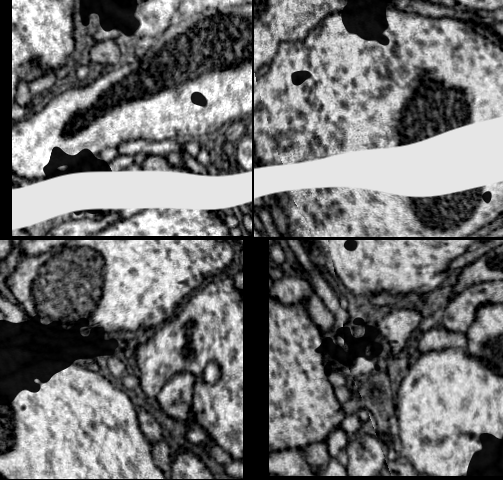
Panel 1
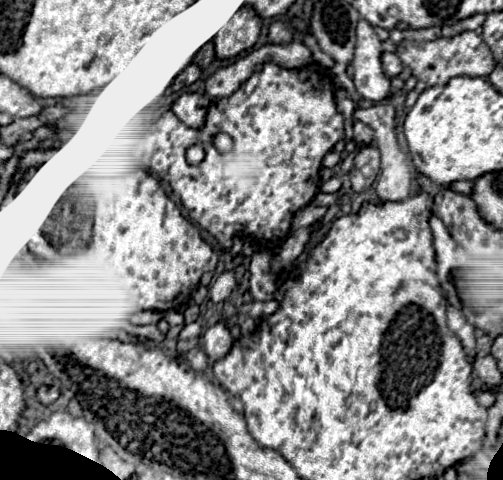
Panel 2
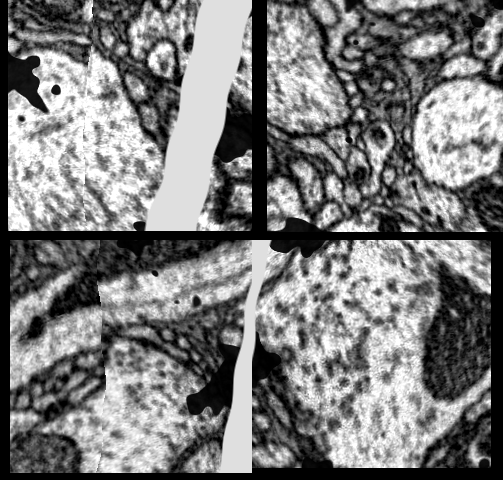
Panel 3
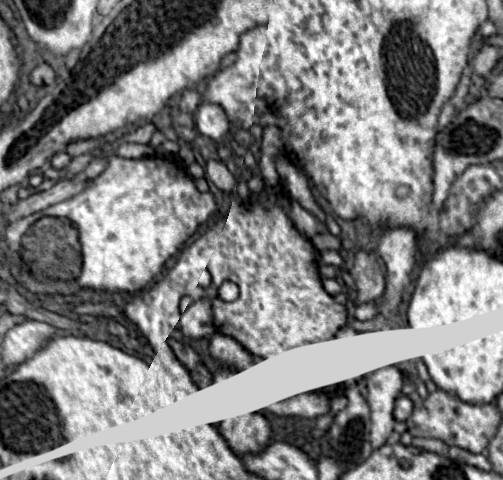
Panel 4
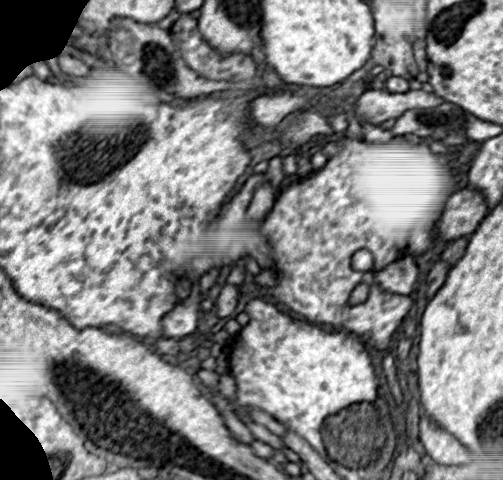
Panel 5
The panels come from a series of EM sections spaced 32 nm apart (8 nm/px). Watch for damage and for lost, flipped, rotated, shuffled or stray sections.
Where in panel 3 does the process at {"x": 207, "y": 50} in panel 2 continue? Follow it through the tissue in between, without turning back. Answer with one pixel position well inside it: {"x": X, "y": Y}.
{"x": 147, "y": 111}

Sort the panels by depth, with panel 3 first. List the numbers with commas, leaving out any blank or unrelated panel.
3, 1, 5, 4, 2

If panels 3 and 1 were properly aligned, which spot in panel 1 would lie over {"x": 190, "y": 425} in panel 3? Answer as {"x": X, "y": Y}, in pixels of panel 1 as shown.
{"x": 195, "y": 268}

